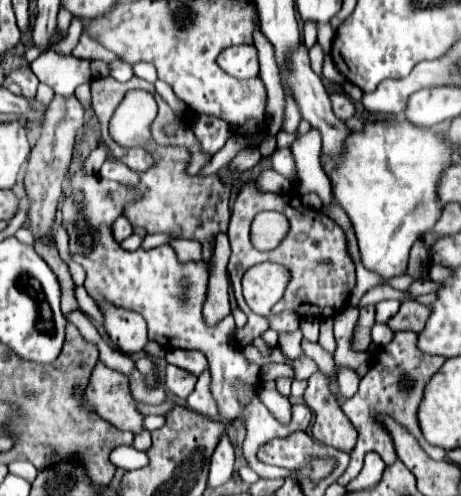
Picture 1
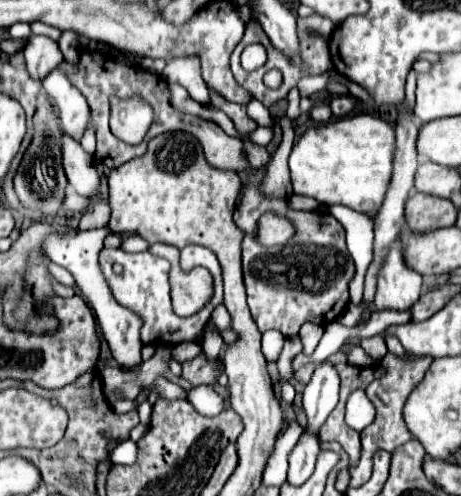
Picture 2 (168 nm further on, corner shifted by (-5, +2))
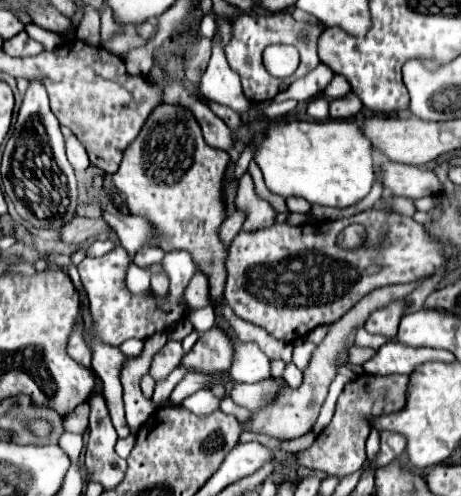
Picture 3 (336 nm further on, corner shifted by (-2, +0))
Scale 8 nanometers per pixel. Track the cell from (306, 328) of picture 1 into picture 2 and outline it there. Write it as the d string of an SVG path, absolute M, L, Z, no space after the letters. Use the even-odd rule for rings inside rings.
M306 322L302 328L300 328L300 340L302 340L302 346L304 346L304 354L310 356L314 352L314 348L318 346L320 338L324 334L324 328L318 326L318 324L312 324L312 322Z

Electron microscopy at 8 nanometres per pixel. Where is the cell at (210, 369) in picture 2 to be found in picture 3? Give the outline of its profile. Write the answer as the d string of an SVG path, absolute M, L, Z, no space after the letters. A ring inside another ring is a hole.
M213 326L211 330L199 336L191 352L183 356L181 364L185 364L195 372L215 374L227 372L231 368L231 358L233 358L231 338L219 326Z

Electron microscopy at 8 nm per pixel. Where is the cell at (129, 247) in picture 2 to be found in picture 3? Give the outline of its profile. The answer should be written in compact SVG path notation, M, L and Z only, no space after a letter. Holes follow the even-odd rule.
M95 240L95 242L91 242L89 244L89 248L87 248L87 256L91 256L91 258L95 258L95 256L103 256L105 252L109 252L109 250L113 250L115 248L115 244L113 242L103 242L103 240Z

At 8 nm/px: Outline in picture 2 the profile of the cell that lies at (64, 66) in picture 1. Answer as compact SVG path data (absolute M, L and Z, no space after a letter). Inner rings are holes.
M54 68L50 74L46 74L42 88L56 100L64 130L80 140L88 122L88 102L82 92L70 82L62 68Z

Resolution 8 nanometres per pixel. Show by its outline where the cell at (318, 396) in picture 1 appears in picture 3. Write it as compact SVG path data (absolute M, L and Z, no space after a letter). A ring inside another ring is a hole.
M361 374L357 380L353 380L351 384L345 386L345 390L341 392L339 400L337 400L337 408L335 408L335 416L331 420L331 424L317 436L315 444L309 450L297 452L295 462L311 468L311 470L321 470L327 472L329 476L349 476L357 470L363 468L365 464L365 440L371 432L371 428L367 426L367 418L369 414L383 414L383 412L395 412L399 408L405 406L405 390L407 390L407 376L369 376L369 374Z

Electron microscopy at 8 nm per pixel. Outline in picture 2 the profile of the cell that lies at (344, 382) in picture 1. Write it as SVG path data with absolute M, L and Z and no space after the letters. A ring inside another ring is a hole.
M354 390L346 402L346 424L354 430L366 428L374 420L374 406L370 406L364 390Z

